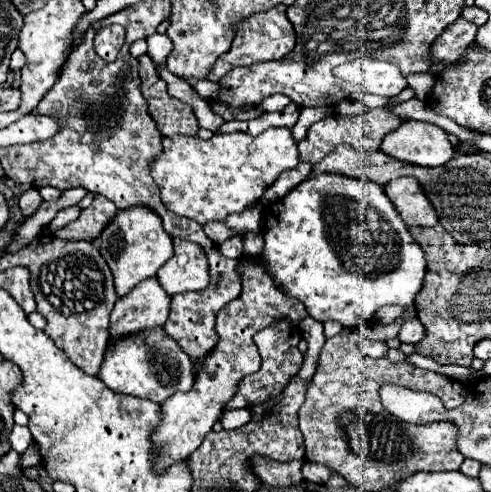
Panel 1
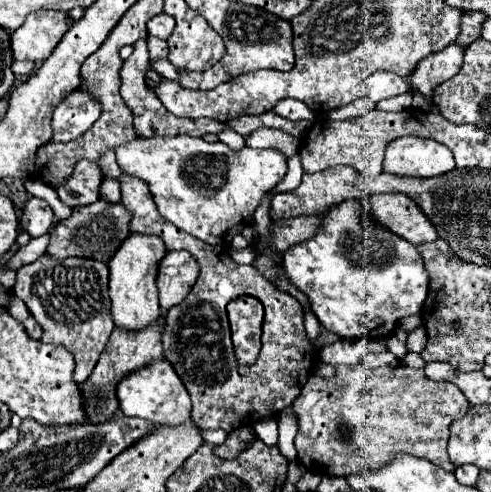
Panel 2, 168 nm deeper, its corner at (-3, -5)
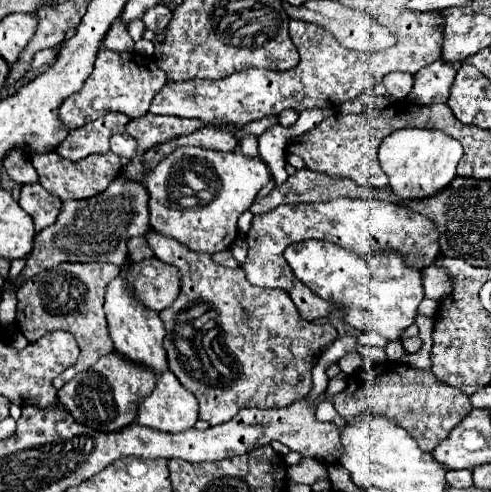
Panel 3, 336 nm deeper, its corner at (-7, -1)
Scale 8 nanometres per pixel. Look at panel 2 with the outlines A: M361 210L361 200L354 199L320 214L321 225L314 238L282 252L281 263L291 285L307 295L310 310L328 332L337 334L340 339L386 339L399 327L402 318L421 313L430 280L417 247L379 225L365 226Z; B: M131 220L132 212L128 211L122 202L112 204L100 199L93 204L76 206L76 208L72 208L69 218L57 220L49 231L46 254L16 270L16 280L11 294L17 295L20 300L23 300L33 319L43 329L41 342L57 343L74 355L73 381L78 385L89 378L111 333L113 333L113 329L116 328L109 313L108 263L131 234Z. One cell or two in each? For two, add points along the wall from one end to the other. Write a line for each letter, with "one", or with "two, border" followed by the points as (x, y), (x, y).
A: one
B: two, border (45, 255), (60, 260), (72, 256), (89, 257), (102, 261), (107, 265)

